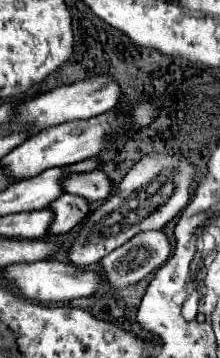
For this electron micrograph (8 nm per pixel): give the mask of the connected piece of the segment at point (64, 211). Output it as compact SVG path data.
M60 194L54 202L50 202L48 210L54 212L54 218L48 226L48 234L58 236L70 232L76 224L84 220L84 216L88 214L88 202L80 196Z

